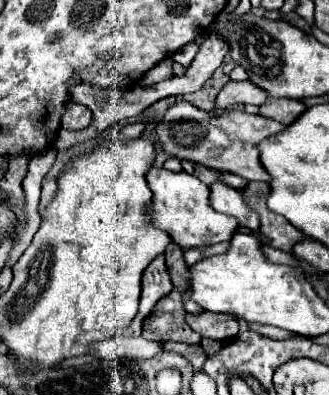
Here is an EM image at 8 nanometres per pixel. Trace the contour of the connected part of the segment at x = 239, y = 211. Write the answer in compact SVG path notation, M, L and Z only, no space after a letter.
M214 182L210 186L212 194L210 194L210 204L216 212L222 212L222 214L228 214L228 216L236 216L240 220L242 226L248 226L252 228L252 232L258 232L260 230L260 220L258 220L258 214L248 208L242 200L242 194L234 188L228 188L220 182Z

